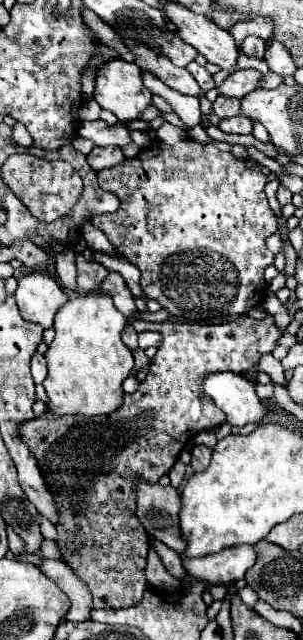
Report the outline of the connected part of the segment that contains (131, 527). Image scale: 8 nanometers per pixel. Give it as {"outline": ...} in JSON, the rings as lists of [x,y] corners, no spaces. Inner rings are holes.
{"outline":[[[272,314],[262,320],[240,316],[238,320],[224,324],[178,324],[178,322],[146,322],[134,320],[134,328],[148,328],[162,334],[162,344],[152,358],[148,376],[140,382],[134,394],[124,394],[124,402],[118,410],[102,416],[56,416],[46,410],[42,416],[22,422],[18,426],[18,438],[30,448],[38,460],[38,468],[44,476],[48,490],[54,496],[58,510],[58,536],[56,546],[72,572],[92,590],[92,608],[128,608],[142,600],[142,592],[148,582],[144,576],[148,556],[148,534],[134,514],[134,490],[132,482],[144,478],[158,482],[168,474],[178,460],[184,446],[202,430],[214,430],[226,422],[226,416],[200,388],[202,376],[214,370],[244,372],[254,366],[264,352],[276,348],[276,340],[282,330],[276,326]]]}

